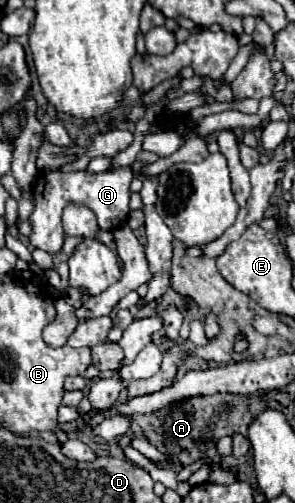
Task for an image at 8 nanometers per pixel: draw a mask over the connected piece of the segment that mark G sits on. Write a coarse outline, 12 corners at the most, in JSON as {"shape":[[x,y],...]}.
{"shape":[[132,166],[42,174],[30,244],[58,254],[72,202],[102,230],[130,214]]}

